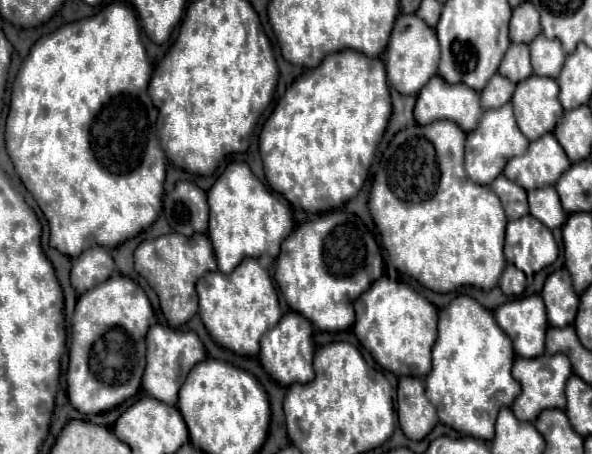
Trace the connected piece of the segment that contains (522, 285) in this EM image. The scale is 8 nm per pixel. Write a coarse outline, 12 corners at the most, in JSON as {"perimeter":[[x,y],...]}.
{"perimeter":[[506,265],[500,289],[506,295],[522,295],[527,278],[514,265]]}

